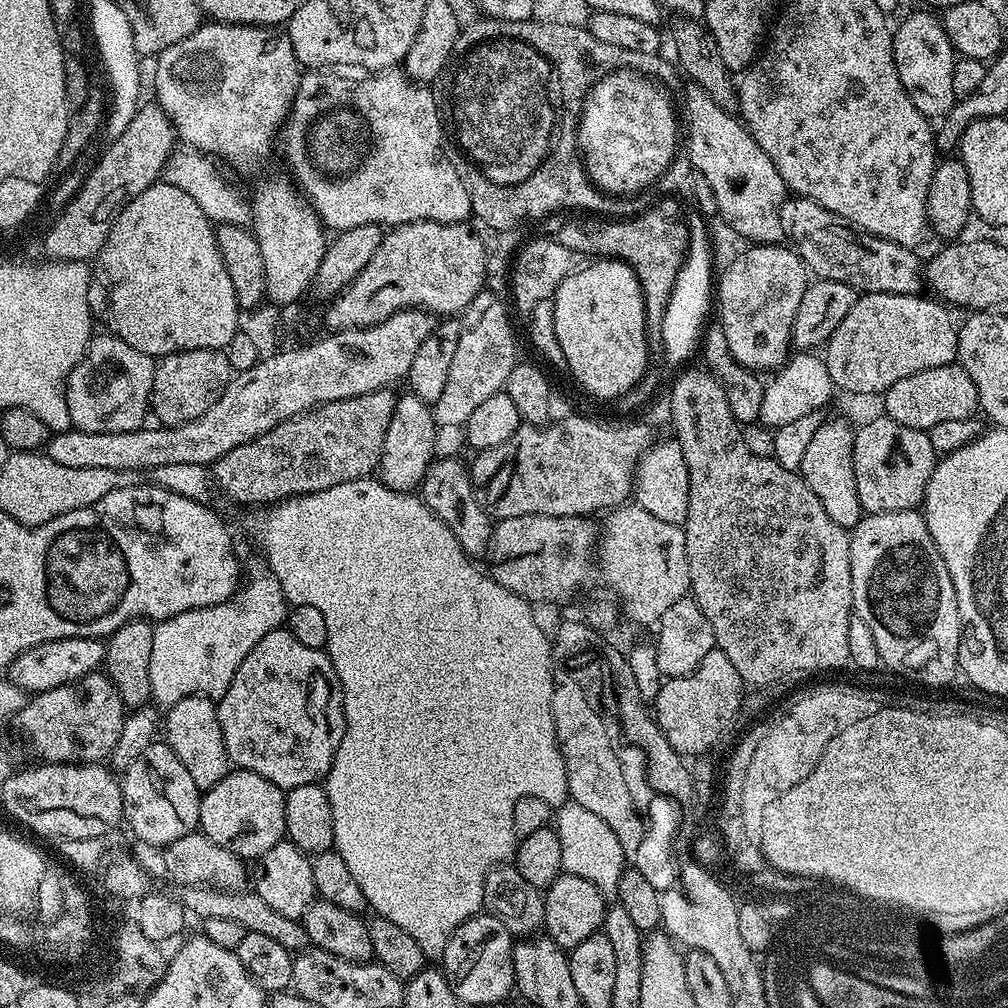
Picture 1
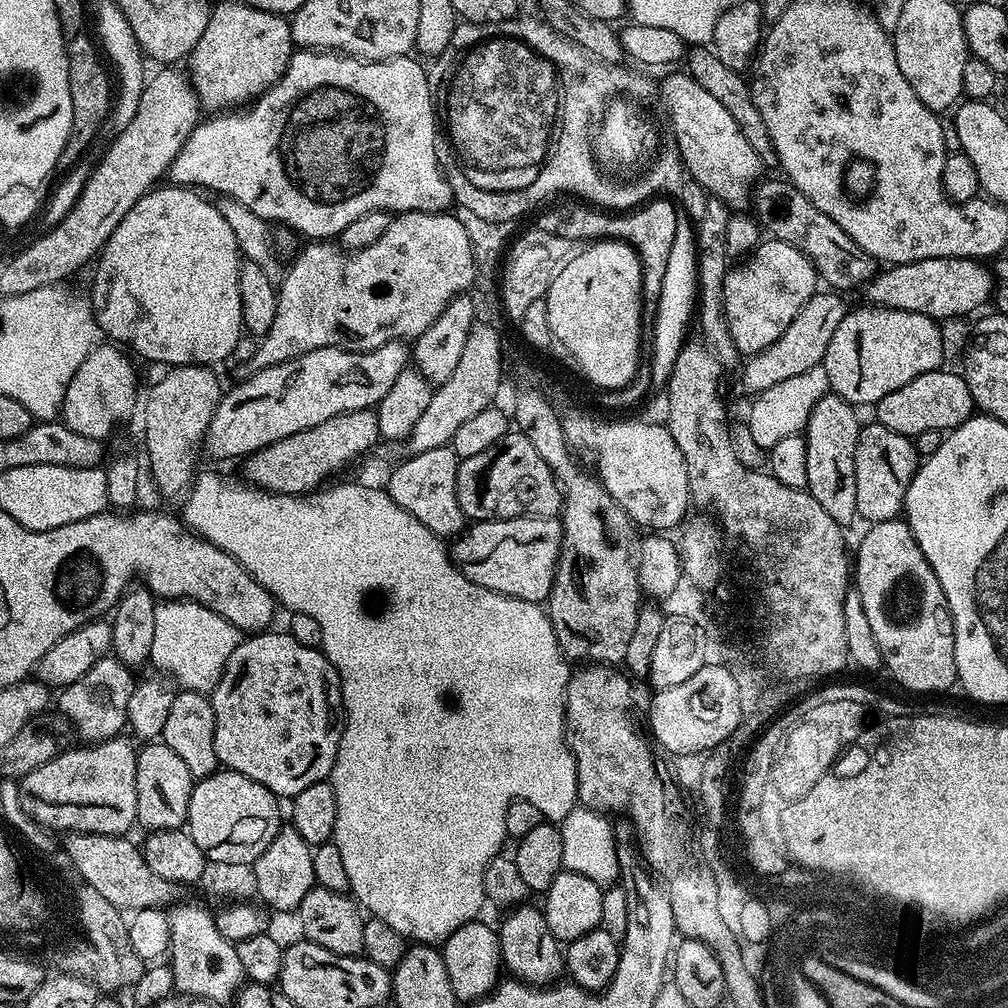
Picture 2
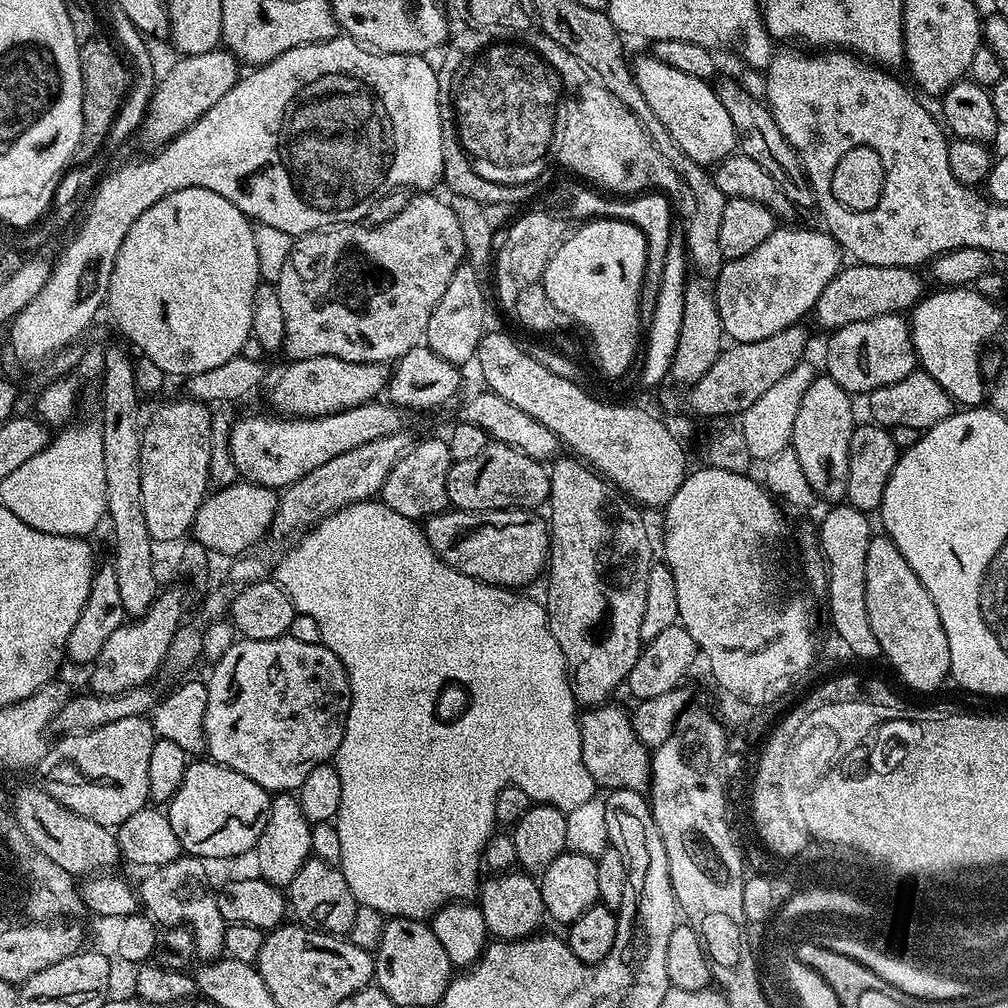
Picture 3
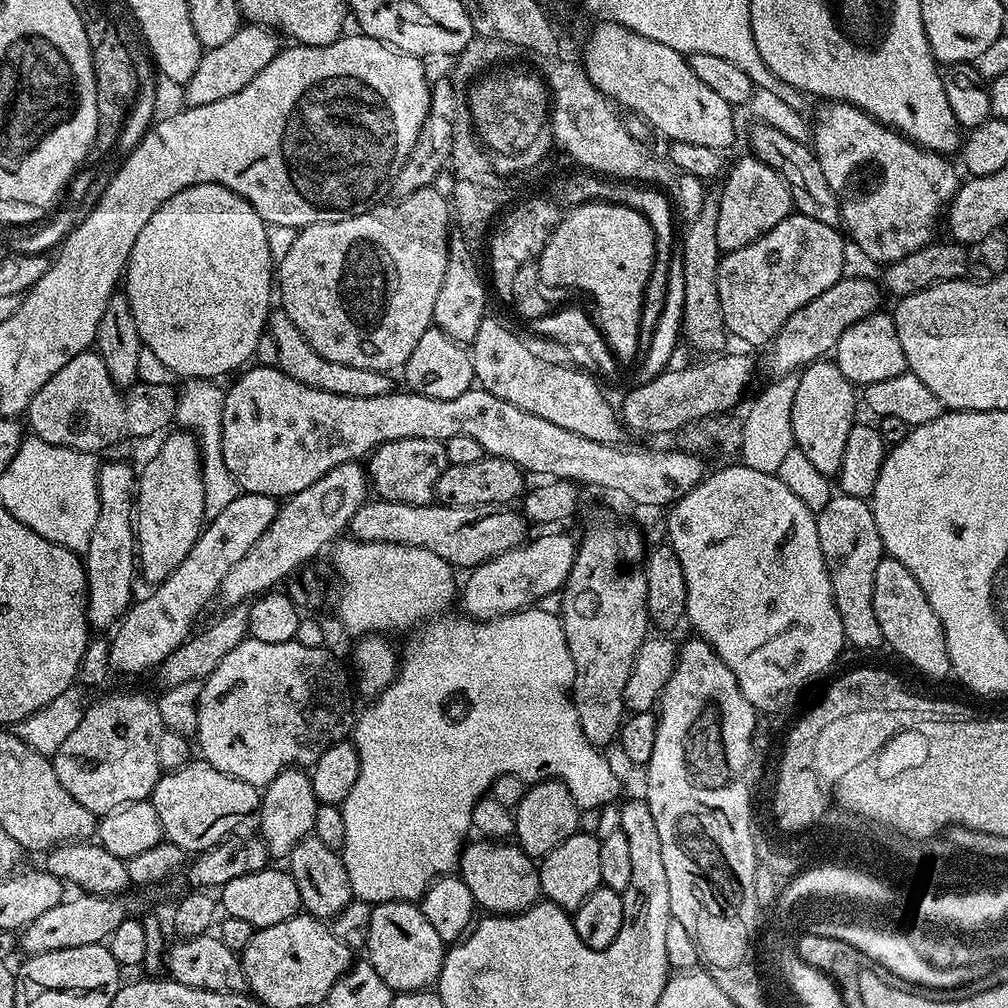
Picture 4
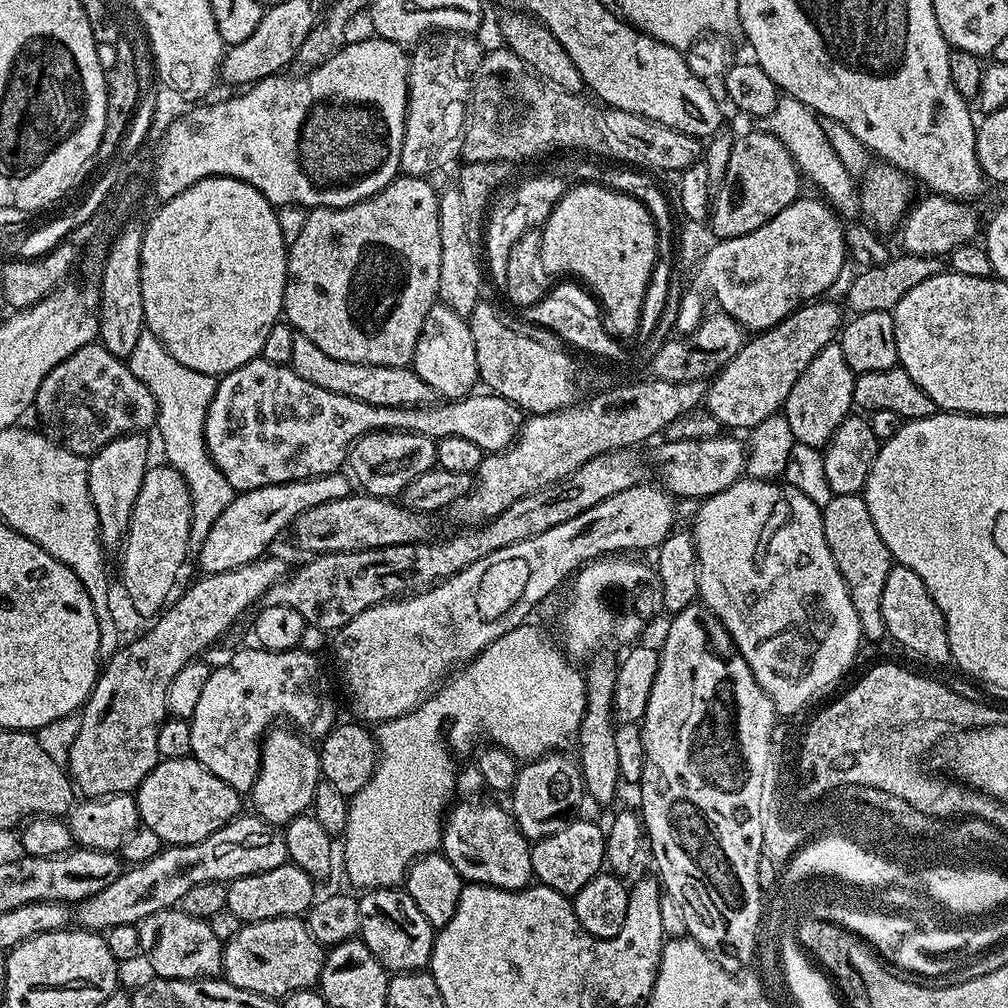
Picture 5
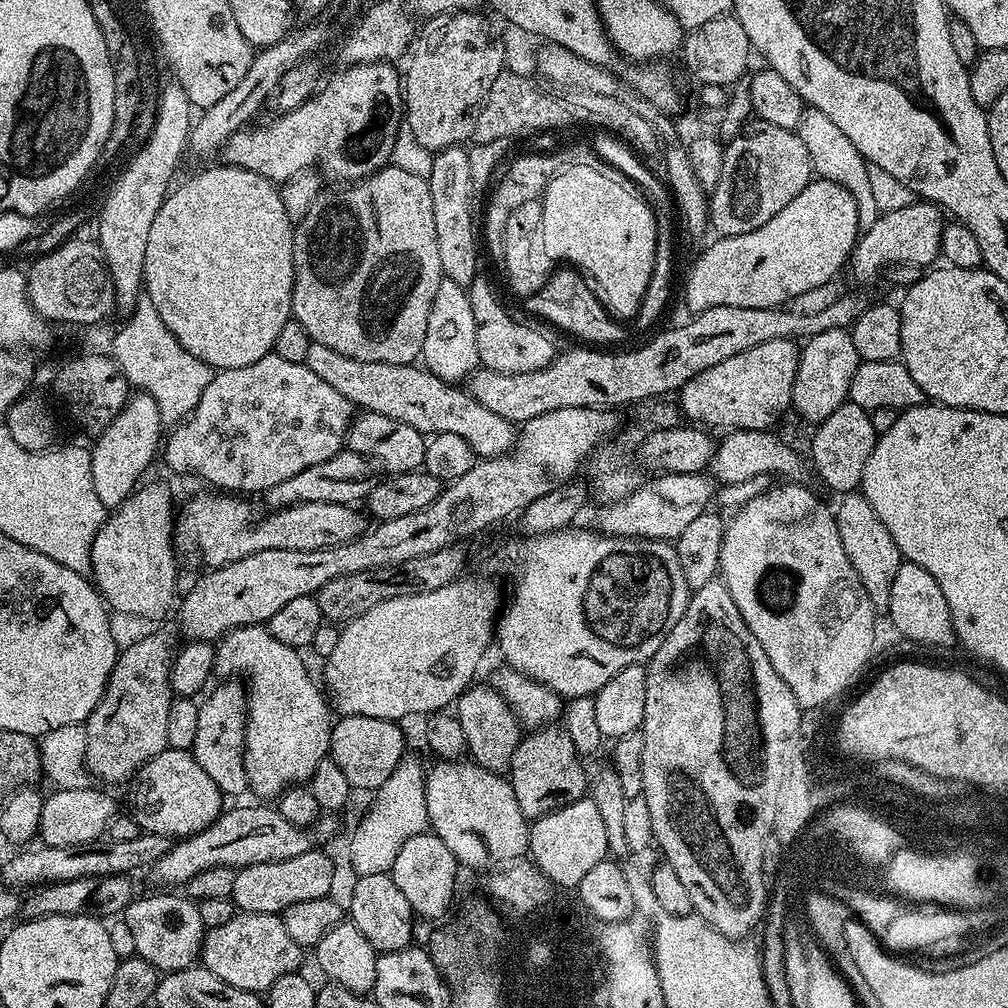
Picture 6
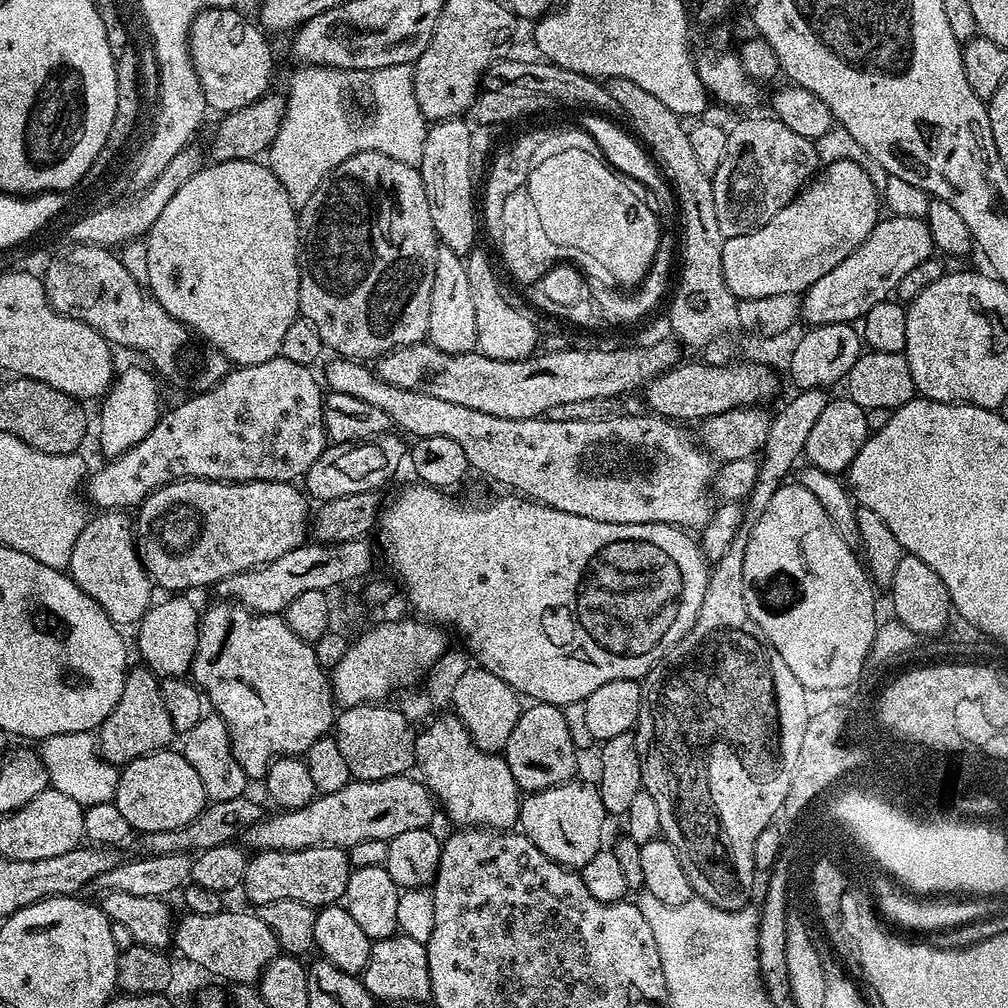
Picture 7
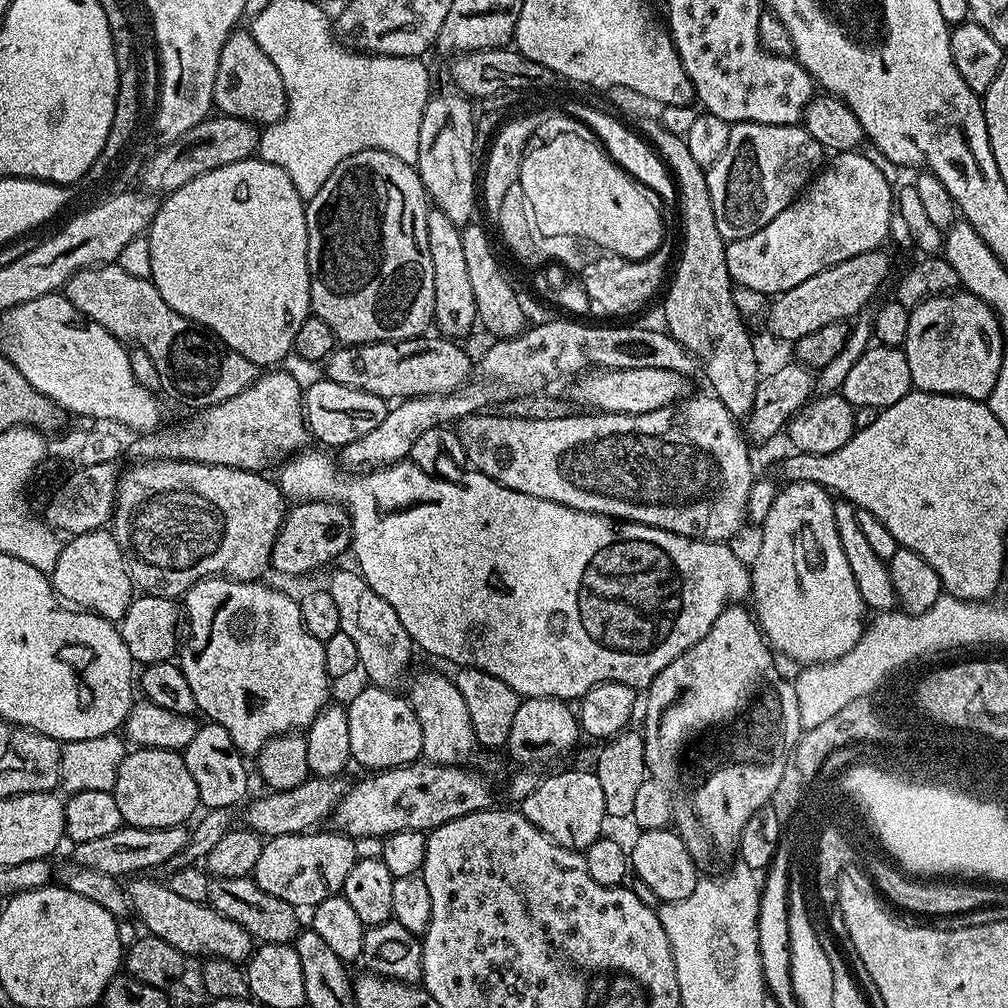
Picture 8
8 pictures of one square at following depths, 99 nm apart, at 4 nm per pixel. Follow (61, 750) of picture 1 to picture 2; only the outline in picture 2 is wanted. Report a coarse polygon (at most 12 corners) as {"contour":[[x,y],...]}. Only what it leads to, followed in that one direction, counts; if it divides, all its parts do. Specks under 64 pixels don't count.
{"contour":[[103,656],[59,689],[58,710],[84,742],[125,731],[137,681]]}

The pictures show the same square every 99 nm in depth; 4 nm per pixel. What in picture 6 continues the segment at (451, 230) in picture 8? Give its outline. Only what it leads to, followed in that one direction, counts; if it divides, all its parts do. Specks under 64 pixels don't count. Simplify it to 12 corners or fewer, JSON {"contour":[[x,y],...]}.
{"contour":[[441,280],[422,364],[467,381],[480,364],[465,285]]}

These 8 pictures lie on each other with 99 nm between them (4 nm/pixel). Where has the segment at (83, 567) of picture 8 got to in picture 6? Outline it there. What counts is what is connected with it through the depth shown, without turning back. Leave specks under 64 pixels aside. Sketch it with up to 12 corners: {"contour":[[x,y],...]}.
{"contour":[[172,492],[105,515],[90,579],[109,609],[160,620],[178,569]]}

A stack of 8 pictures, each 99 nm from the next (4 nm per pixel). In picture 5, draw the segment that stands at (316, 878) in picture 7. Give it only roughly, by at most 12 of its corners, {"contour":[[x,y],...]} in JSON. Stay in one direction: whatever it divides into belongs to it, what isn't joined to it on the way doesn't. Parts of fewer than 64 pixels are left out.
{"contour":[[291,862],[228,884],[244,924],[303,917],[317,881]]}

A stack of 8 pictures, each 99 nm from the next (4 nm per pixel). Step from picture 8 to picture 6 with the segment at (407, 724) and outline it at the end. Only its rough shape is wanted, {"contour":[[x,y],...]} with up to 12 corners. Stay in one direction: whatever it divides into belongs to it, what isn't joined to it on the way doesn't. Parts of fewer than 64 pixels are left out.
{"contour":[[340,716],[330,759],[378,789],[406,755],[395,720]]}

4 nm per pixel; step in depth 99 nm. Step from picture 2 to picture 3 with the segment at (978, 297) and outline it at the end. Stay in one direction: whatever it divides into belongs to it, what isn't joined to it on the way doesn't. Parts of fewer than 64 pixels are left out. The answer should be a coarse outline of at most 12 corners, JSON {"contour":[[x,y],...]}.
{"contour":[[852,262],[818,294],[827,330],[898,316],[925,295],[919,271]]}

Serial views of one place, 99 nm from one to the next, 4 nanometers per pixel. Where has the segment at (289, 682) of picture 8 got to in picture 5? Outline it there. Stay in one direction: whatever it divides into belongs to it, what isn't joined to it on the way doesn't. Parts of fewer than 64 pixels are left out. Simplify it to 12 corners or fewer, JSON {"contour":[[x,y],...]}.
{"contour":[[291,727],[262,741],[255,815],[287,826],[321,782],[317,745]]}

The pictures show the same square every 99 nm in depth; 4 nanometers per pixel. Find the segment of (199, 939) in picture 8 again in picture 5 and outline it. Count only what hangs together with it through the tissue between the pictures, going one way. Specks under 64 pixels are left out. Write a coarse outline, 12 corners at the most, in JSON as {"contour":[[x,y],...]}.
{"contour":[[283,916],[224,944],[223,979],[283,998],[312,988],[325,945]]}

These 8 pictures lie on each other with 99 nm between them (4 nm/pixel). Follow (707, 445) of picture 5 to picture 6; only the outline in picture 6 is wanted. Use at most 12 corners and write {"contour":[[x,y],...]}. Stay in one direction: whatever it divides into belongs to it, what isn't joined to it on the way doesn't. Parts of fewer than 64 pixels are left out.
{"contour":[[729,431],[710,472],[722,485],[773,472],[807,485],[814,469],[775,431]]}

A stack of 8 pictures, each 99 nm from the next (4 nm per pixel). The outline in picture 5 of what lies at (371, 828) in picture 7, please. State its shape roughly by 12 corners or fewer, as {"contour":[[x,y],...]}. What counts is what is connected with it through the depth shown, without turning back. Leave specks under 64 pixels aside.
{"contour":[[241,814],[164,846],[80,901],[98,933],[177,907],[201,882],[287,863],[283,831]]}

